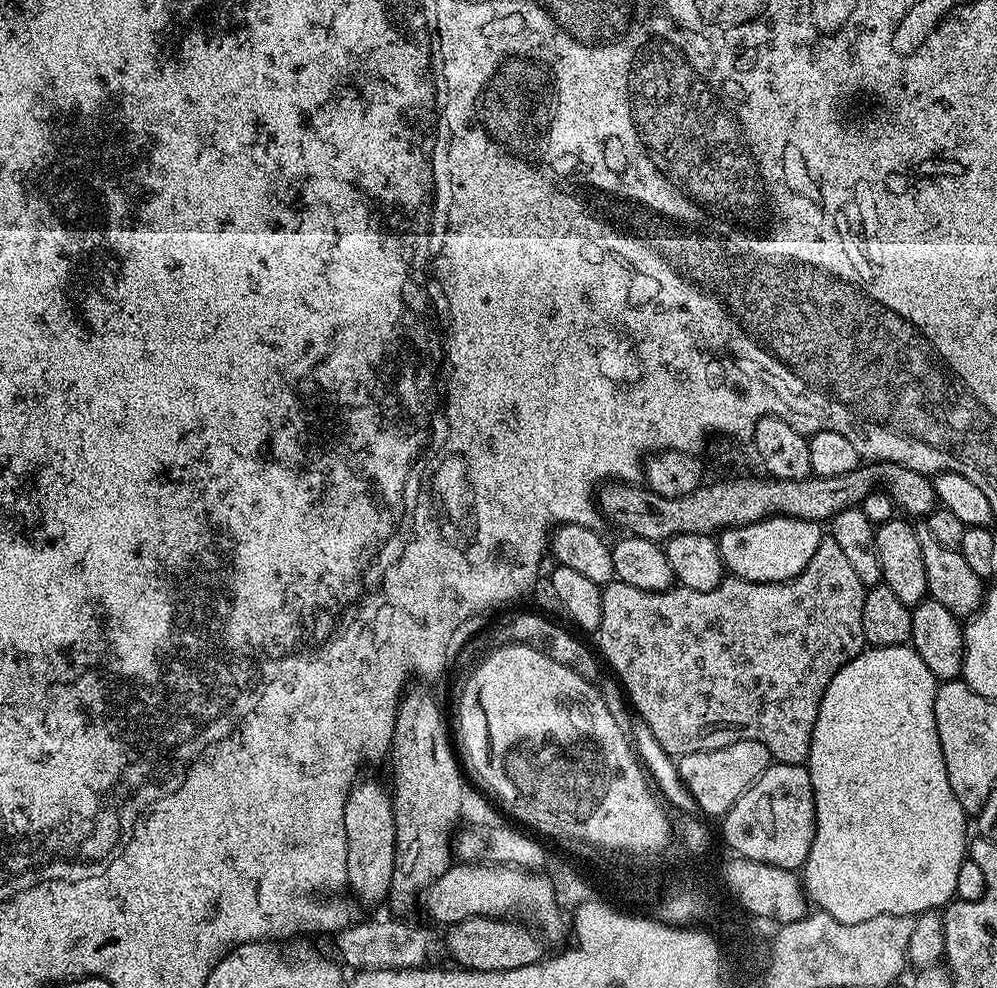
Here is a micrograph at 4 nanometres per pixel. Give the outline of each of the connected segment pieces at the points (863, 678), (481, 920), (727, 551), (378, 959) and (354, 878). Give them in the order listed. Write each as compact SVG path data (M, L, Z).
M902 644L889 648L869 647L846 666L842 666L842 670L834 674L830 686L826 686L826 694L822 698L818 718L814 722L810 754L806 761L814 790L816 833L802 869L802 887L809 901L819 911L832 915L842 923L865 922L866 919L879 915L917 917L921 912L943 909L956 895L958 866L962 866L966 859L970 835L968 836L968 828L964 825L964 807L958 802L954 790L950 790L950 778L946 774L946 762L942 758L942 746L938 742L938 730L934 722L934 698L937 687L937 678L930 674L930 670L926 670L926 662L918 658L913 648Z
M471 916L451 925L447 932L446 952L452 955L451 963L475 972L518 970L518 966L530 966L534 962L545 959L546 956L545 941L527 923L516 918Z
M771 516L762 522L754 522L750 526L741 528L726 528L719 533L718 543L720 557L724 559L724 567L733 577L749 580L755 584L783 584L786 580L793 580L814 558L814 550L818 550L818 542L822 538L821 525L815 520L799 520L789 516Z
M368 920L365 924L349 923L347 928L335 933L336 952L341 965L349 964L352 970L370 968L422 968L442 952L442 940L428 928L416 924L403 924L400 920Z
M376 780L353 784L348 792L344 821L346 822L347 887L353 888L368 904L380 904L389 899L394 878L396 857L396 827L392 793Z

